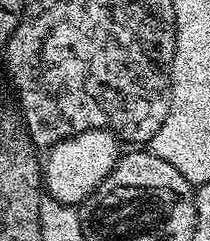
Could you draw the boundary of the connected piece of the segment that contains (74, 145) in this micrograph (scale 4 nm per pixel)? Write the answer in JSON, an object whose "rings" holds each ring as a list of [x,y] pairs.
{"rings":[[[92,128],[77,136],[66,138],[50,149],[42,160],[42,184],[47,195],[53,200],[79,206],[86,197],[96,189],[110,174],[116,165],[118,151],[116,152],[117,137],[101,128]]]}

